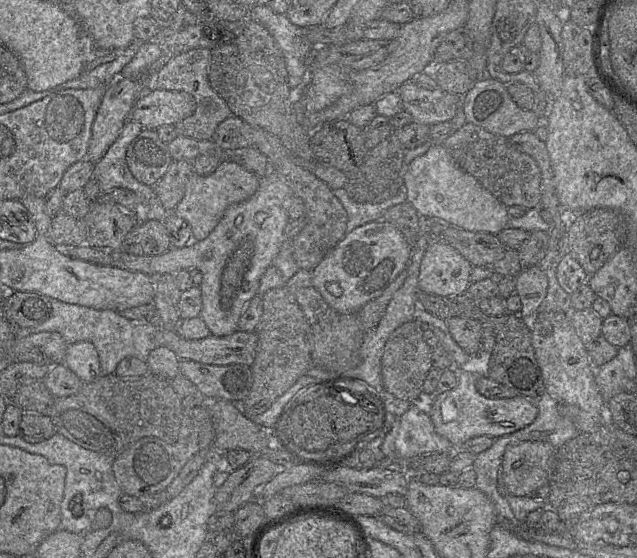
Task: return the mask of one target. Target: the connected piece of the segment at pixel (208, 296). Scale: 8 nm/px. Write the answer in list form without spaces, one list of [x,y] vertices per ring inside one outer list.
[[[271,170],[259,178],[256,192],[247,200],[230,205],[222,218],[201,241],[191,241],[182,248],[170,248],[161,255],[138,256],[122,250],[94,248],[87,244],[57,244],[61,254],[82,261],[124,270],[142,272],[156,278],[162,274],[174,274],[179,270],[197,269],[202,273],[199,286],[202,294],[202,308],[199,317],[203,319],[210,334],[227,336],[238,328],[238,321],[247,303],[258,294],[260,280],[272,265],[282,243],[284,228],[289,222],[287,201],[293,195],[283,176]]]

